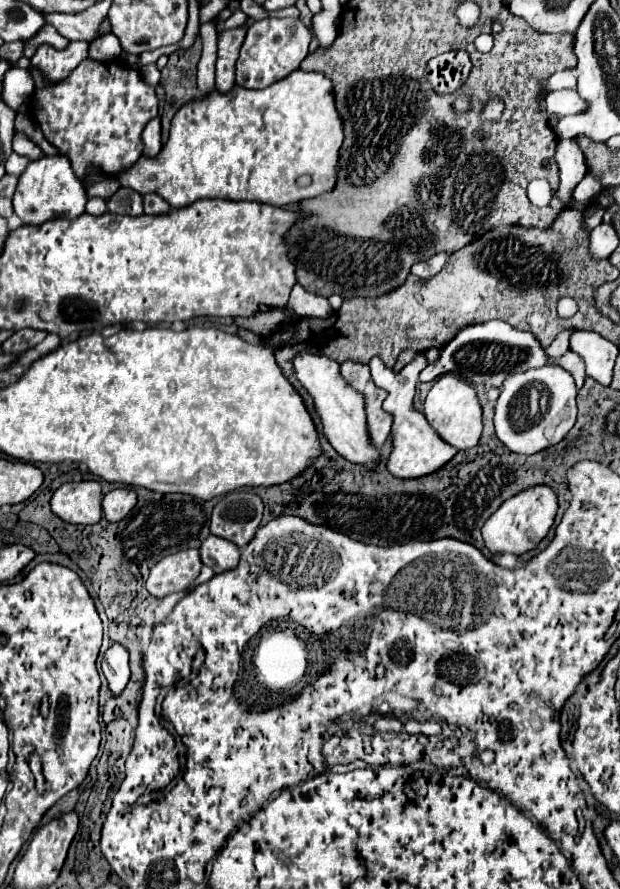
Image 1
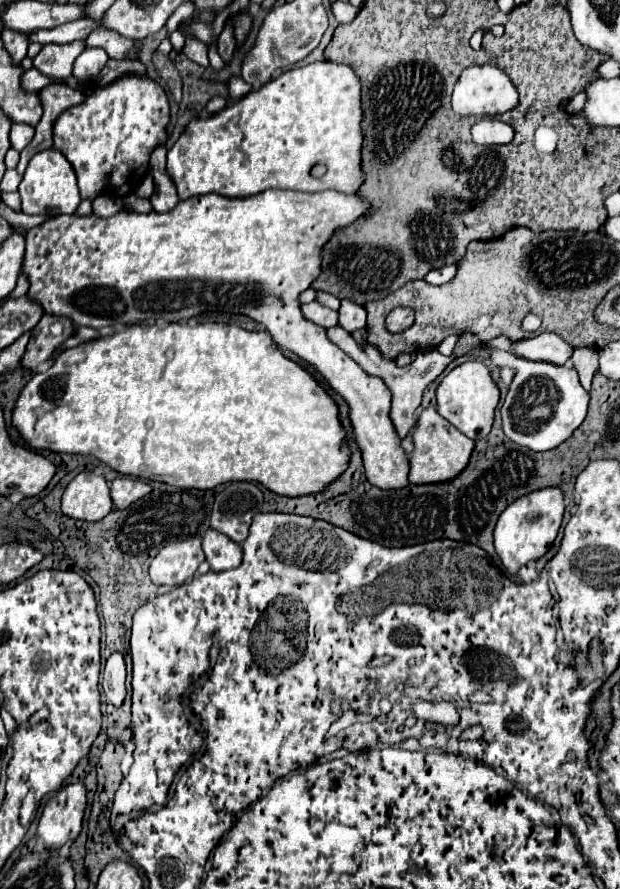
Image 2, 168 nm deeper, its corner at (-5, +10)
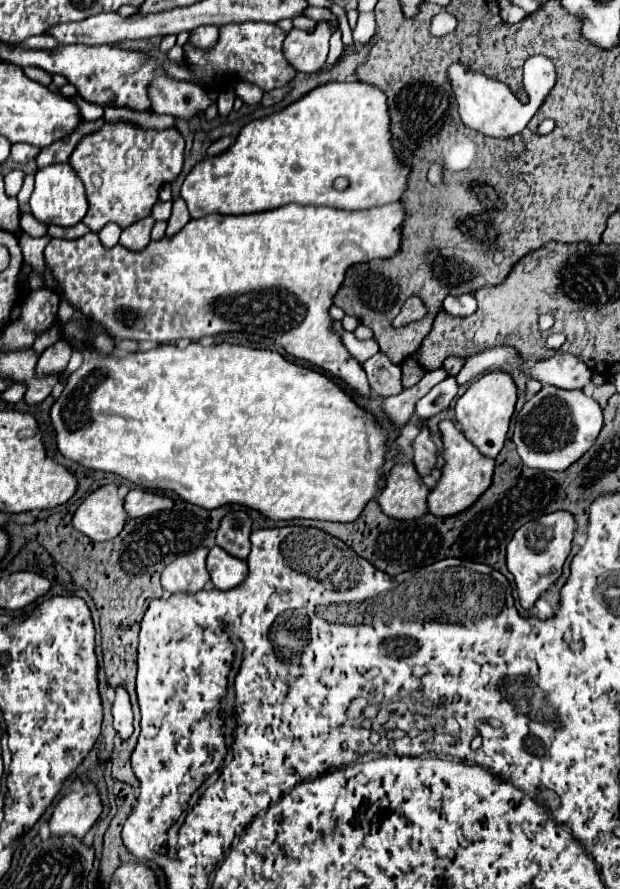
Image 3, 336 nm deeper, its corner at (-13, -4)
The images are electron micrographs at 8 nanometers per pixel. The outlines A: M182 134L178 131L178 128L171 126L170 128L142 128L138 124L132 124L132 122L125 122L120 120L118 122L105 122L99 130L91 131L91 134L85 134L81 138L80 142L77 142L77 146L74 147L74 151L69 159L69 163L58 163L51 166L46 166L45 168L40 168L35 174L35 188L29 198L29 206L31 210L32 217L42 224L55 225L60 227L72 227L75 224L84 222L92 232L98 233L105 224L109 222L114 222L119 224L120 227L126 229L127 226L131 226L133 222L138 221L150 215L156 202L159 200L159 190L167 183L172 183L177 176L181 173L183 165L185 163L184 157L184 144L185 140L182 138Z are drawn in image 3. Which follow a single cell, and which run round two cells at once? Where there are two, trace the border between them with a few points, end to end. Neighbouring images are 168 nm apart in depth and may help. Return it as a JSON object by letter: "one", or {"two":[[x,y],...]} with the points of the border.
{"A":{"two":[[69,162],[69,165],[83,183],[86,195],[87,209],[81,221]]}}

